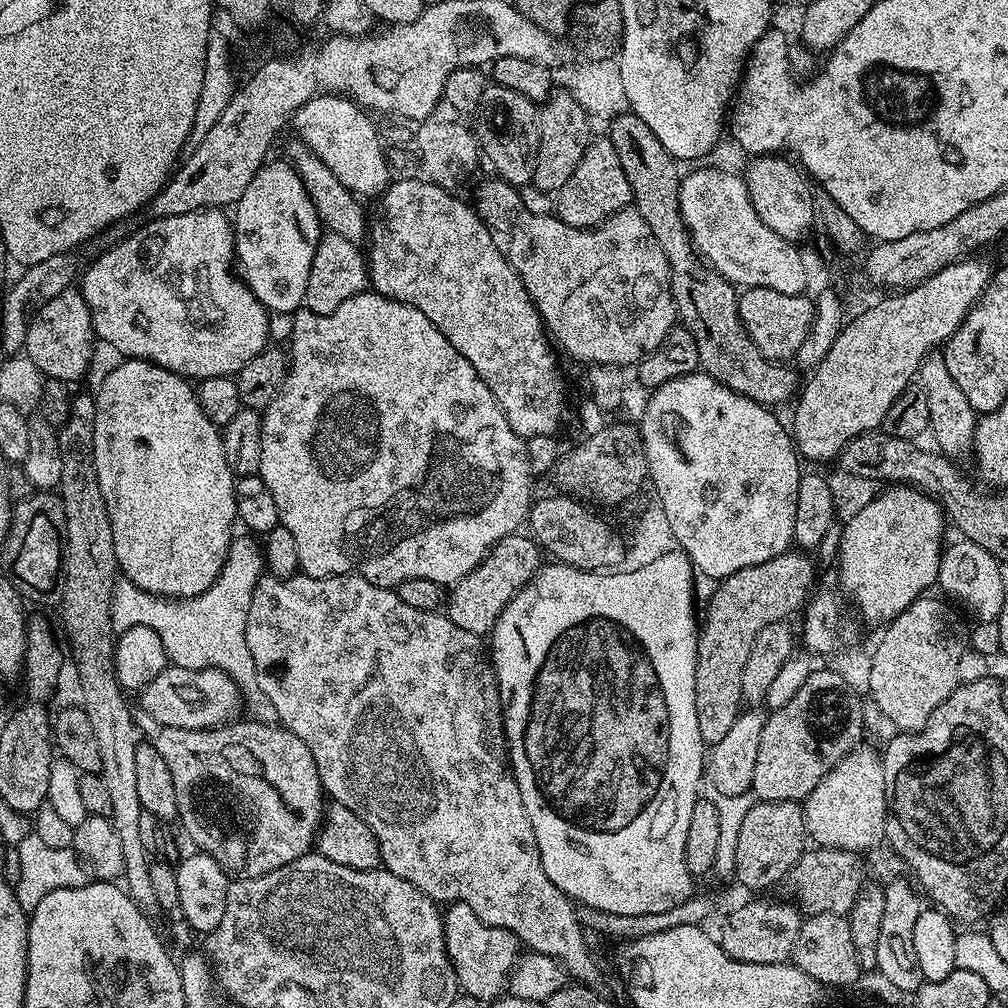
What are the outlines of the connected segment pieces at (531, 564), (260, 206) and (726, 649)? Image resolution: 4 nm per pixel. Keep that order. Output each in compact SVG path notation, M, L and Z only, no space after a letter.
M513 534L502 538L482 563L459 582L451 585L446 596L446 615L454 626L470 630L470 634L484 638L498 622L502 610L528 585L530 578L542 566L542 549L531 535Z
M283 159L265 162L254 174L250 186L246 186L246 194L234 205L234 231L236 234L235 267L238 269L239 279L262 302L262 306L269 313L288 312L292 314L304 303L306 294L306 278L310 278L310 266L314 262L314 254L322 239L322 225L320 215L316 212L314 202L302 182L302 178L292 167L291 163Z
M789 550L766 562L758 562L758 566L746 566L746 570L738 570L719 581L717 588L720 589L709 598L708 613L705 616L703 613L699 629L694 674L698 734L705 745L721 742L742 713L742 670L746 670L746 658L750 658L754 638L766 626L787 621L805 607L818 572L813 561L804 556L807 555L803 551Z

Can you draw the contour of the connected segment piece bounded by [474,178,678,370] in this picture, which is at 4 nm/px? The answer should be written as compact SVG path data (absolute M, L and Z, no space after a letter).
M491 179L484 180L477 186L476 196L480 201L475 201L475 210L486 227L492 229L492 239L496 241L496 247L507 256L508 261L512 263L512 268L520 276L520 281L526 286L526 290L532 301L535 302L536 308L540 312L540 318L544 321L545 329L550 333L551 339L559 347L561 344L574 359L581 360L582 363L588 364L587 366L607 366L617 370L624 370L627 364L639 365L645 356L649 356L654 350L658 350L658 346L662 346L662 342L670 334L670 330L677 327L678 324L676 303L672 297L672 275L666 254L662 250L662 246L658 246L658 238L654 238L654 230L650 230L650 226L646 226L646 218L642 218L642 214L638 214L635 206L629 206L623 208L620 212L615 212L614 215L594 228L575 228L559 220L555 214L543 216L540 212L523 212L519 204L520 196L516 193L519 191L507 180Z

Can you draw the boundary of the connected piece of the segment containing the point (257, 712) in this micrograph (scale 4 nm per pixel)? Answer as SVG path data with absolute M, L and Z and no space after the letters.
M237 535L233 539L218 578L197 596L165 599L121 579L112 592L112 626L117 633L130 630L132 626L152 628L162 638L162 646L166 646L166 654L175 667L186 670L220 668L227 672L239 686L251 719L274 725L280 721L278 712L258 686L254 658L250 658L250 646L246 646L246 614L250 614L254 586L266 572L264 554L257 541L255 544L247 540L252 538L244 536Z

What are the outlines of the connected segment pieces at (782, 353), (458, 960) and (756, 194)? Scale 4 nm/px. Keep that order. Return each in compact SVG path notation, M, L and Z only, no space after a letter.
M745 288L739 293L738 303L740 305L740 317L744 323L744 329L748 331L748 337L754 342L754 346L758 346L758 350L764 357L773 362L788 362L795 357L796 352L799 349L799 346L802 345L803 338L807 335L808 331L811 330L814 325L814 304L811 299L807 300L807 295L801 294L795 296L794 294L778 294L778 290L770 290L769 288Z
M449 904L443 913L444 941L452 969L456 971L457 985L463 995L472 996L481 1002L497 999L505 991L512 967L522 955L520 940L498 926L489 926L465 904Z
M765 154L749 159L746 183L750 202L754 210L758 210L758 218L774 230L774 234L782 234L782 238L793 242L800 239L817 223L816 207L814 206L814 184L811 179L791 159L783 160L780 154Z

